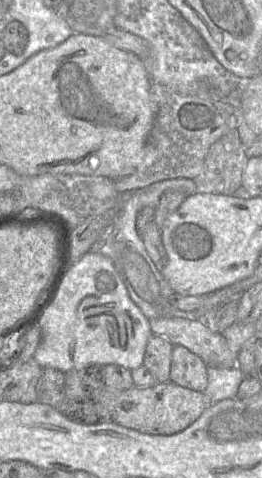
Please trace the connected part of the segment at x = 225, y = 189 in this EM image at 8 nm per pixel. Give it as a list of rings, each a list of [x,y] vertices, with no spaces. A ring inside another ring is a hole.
[[[231,130],[209,149],[199,174],[193,178],[197,191],[220,195],[234,195],[242,187],[242,175],[246,164],[246,147],[242,144],[237,130]]]

